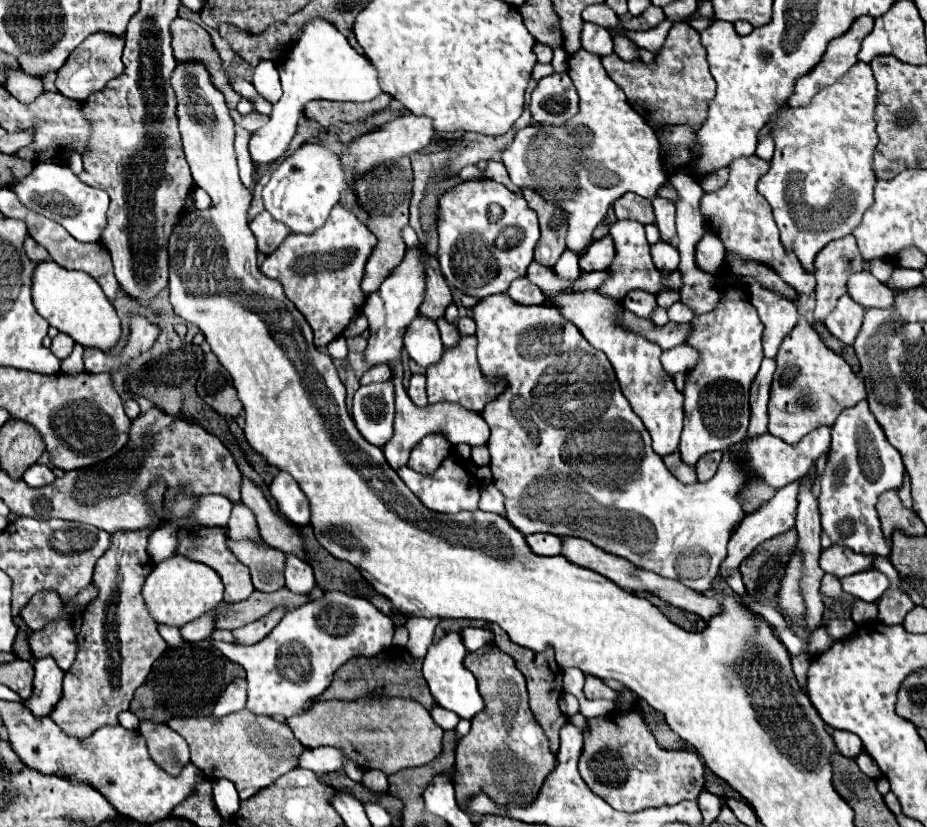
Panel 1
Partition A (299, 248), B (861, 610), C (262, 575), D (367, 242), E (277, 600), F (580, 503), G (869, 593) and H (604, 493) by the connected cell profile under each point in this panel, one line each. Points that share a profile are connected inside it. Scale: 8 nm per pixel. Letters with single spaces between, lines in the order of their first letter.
A D
B
C
E
F H
G

